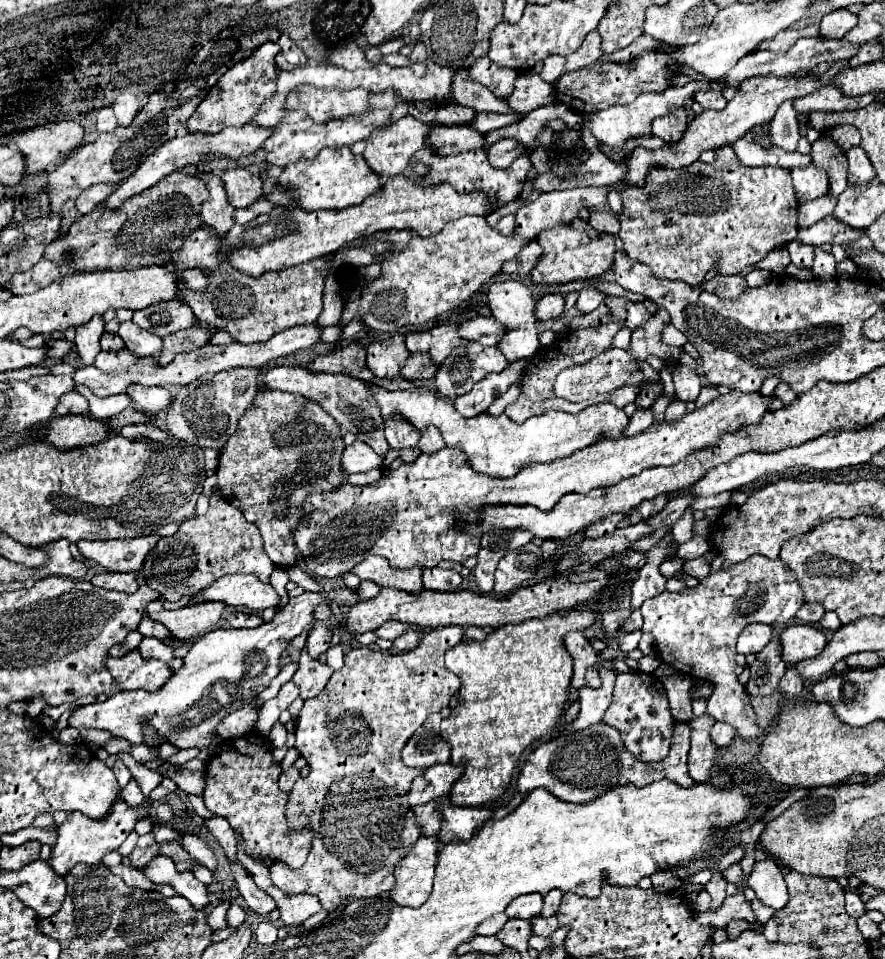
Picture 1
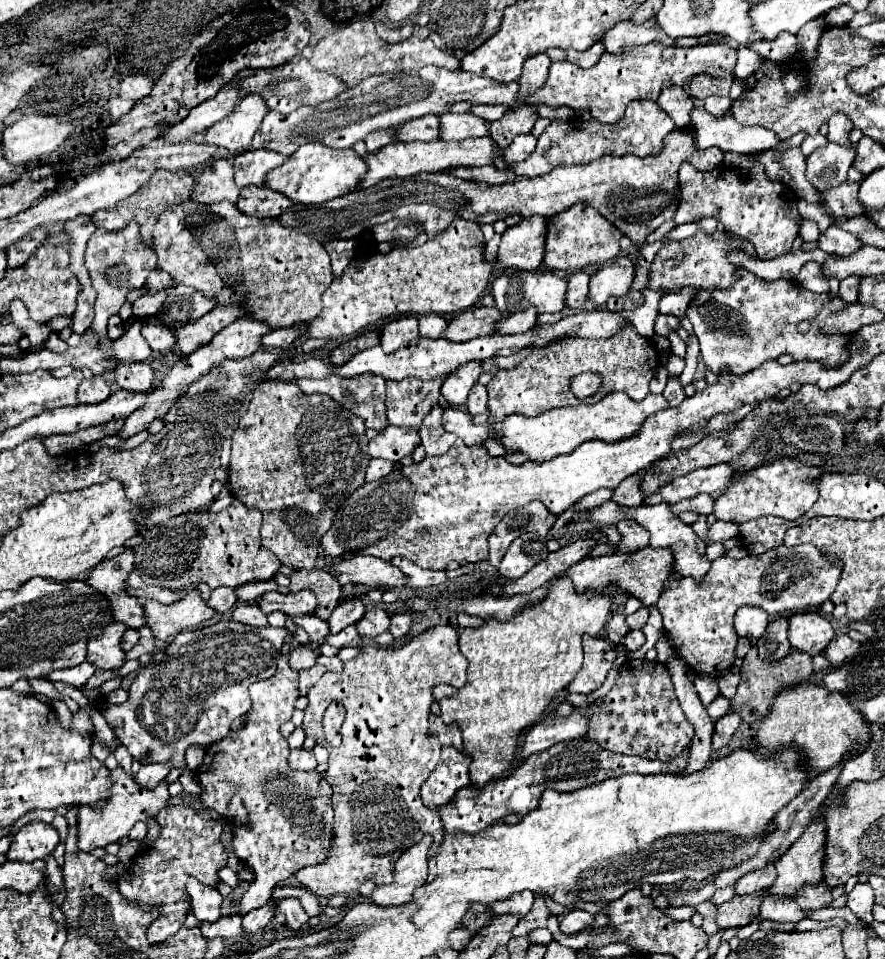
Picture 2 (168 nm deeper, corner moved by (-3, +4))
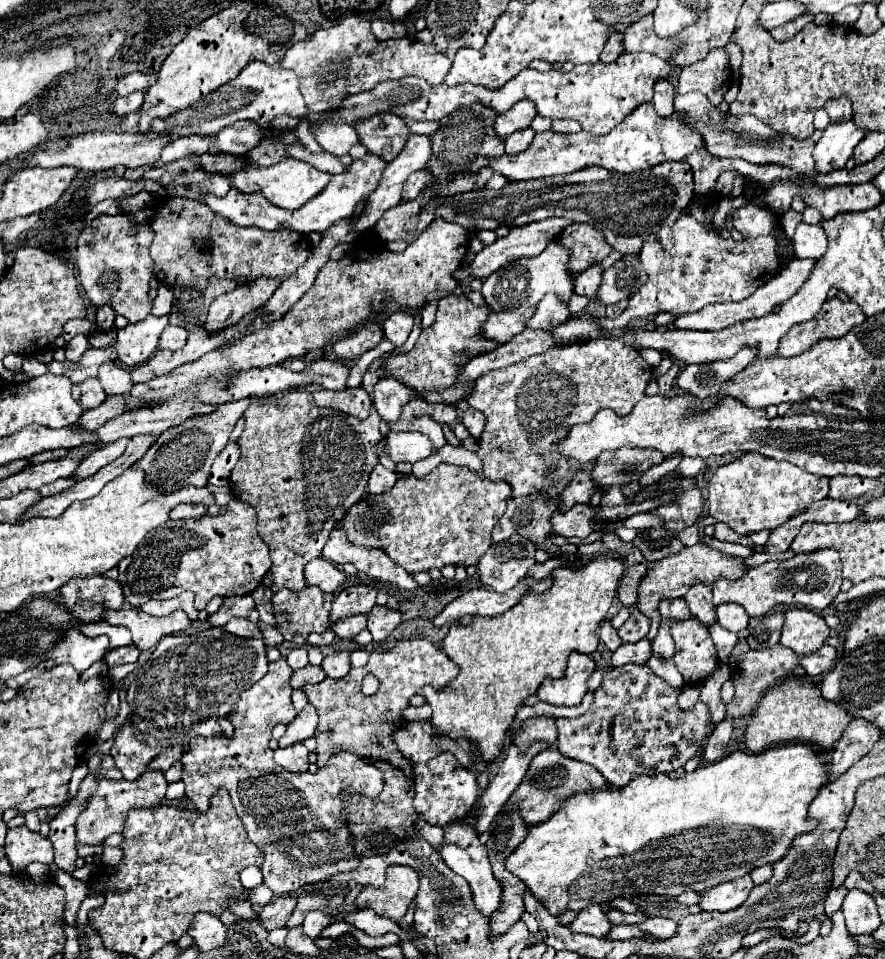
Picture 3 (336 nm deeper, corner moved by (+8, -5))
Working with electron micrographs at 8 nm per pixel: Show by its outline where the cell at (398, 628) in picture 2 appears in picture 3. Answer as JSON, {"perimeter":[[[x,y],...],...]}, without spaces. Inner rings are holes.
{"perimeter":[[[374,606],[368,612],[368,630],[374,640],[384,640],[400,624],[400,612],[388,606]]]}

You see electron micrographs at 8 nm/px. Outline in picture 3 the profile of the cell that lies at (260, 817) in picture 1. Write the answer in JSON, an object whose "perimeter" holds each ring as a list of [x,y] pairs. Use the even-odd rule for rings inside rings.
{"perimeter":[[[286,658],[270,662],[266,676],[242,692],[240,700],[234,704],[228,716],[234,734],[230,738],[194,736],[182,756],[182,782],[196,810],[206,812],[218,788],[230,792],[236,814],[248,832],[248,840],[258,842],[264,850],[264,884],[276,896],[326,882],[338,872],[356,868],[360,856],[356,856],[352,834],[342,814],[344,802],[340,800],[340,792],[344,788],[346,794],[376,798],[384,788],[380,770],[348,752],[334,754],[316,774],[290,774],[274,764],[270,748],[272,728],[276,724],[290,724],[296,718],[296,708],[290,700],[290,676],[292,668]]]}

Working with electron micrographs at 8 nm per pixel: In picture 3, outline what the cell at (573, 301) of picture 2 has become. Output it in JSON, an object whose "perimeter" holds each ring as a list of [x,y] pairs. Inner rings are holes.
{"perimeter":[[[598,264],[598,266],[592,266],[592,268],[576,274],[574,276],[574,292],[580,296],[594,298],[596,288],[600,286],[600,280],[602,280],[602,272],[604,272],[604,268]]]}

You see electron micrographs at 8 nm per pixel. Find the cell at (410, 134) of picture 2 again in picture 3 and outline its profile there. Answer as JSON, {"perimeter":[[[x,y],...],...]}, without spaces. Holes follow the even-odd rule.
{"perimeter":[[[378,112],[370,118],[358,120],[354,130],[360,136],[360,142],[368,148],[368,152],[380,156],[382,160],[394,160],[406,144],[408,130],[400,116],[390,112]]]}

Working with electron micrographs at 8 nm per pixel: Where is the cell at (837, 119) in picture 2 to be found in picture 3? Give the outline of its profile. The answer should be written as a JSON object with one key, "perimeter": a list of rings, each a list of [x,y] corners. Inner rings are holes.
{"perimeter":[[[844,96],[828,100],[828,104],[824,104],[824,110],[830,114],[832,122],[848,120],[848,118],[852,116],[852,106],[850,106],[850,100],[844,100]]]}

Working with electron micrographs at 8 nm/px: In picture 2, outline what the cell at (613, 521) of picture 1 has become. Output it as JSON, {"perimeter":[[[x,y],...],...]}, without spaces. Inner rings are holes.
{"perimeter":[[[643,471],[627,477],[623,483],[619,483],[617,489],[613,489],[613,497],[611,501],[627,501],[627,507],[637,507],[643,503],[643,493],[639,491],[639,479],[641,479]]]}

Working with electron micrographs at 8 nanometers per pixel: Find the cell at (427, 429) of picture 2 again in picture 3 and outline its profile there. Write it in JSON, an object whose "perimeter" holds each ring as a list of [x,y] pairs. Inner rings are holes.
{"perimeter":[[[413,399],[404,406],[400,420],[388,424],[390,430],[394,430],[394,432],[410,432],[410,430],[422,432],[432,438],[436,448],[442,448],[446,444],[446,438],[444,438],[442,426],[428,416],[428,406],[429,404],[423,399]]]}

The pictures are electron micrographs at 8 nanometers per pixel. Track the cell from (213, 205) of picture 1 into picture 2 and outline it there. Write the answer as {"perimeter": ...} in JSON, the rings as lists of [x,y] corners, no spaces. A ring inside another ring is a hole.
{"perimeter":[[[217,159],[205,165],[201,175],[195,179],[193,199],[205,205],[225,199],[235,203],[235,199],[239,199],[239,189],[233,181],[233,165],[229,159]]]}

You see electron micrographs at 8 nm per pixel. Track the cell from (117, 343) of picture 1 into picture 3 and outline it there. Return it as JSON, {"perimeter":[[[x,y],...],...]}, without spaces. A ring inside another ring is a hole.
{"perimeter":[[[108,306],[104,308],[98,308],[96,310],[96,324],[98,324],[98,330],[110,330],[114,326],[114,318],[116,318],[116,312]]]}

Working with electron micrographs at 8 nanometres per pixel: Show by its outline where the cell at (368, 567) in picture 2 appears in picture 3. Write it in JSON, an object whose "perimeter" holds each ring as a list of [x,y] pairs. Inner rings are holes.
{"perimeter":[[[322,556],[316,558],[316,560],[310,560],[306,564],[304,576],[306,576],[306,582],[310,586],[318,586],[326,594],[334,592],[346,578],[346,574],[342,570],[338,570],[334,564],[324,560]]]}

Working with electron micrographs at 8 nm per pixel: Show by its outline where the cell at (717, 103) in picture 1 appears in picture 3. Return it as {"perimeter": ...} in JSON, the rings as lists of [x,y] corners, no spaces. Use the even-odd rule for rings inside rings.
{"perimeter":[[[724,48],[712,50],[704,60],[698,60],[696,64],[684,66],[678,76],[678,94],[688,94],[692,90],[704,92],[712,104],[720,104],[724,100],[724,94],[728,92],[732,84],[732,68],[730,68],[730,56]]]}

